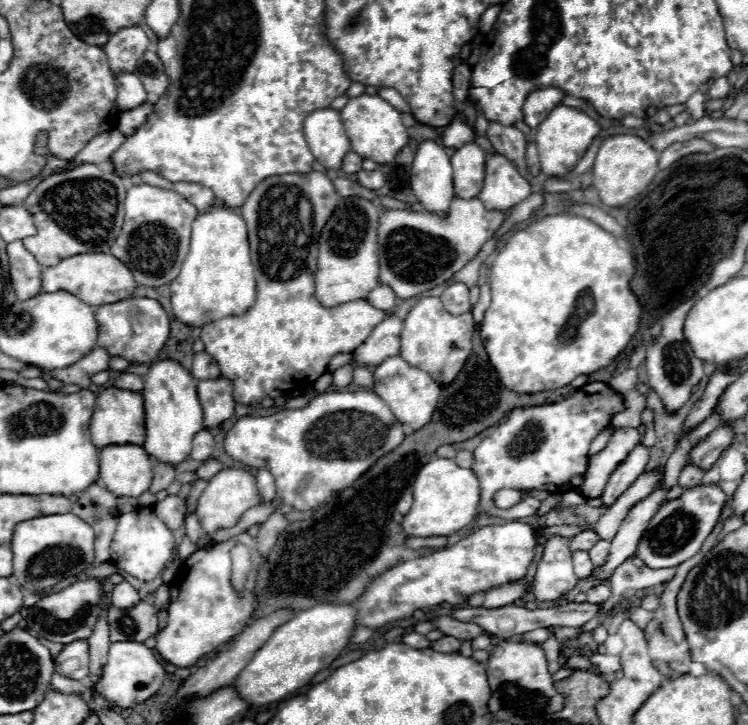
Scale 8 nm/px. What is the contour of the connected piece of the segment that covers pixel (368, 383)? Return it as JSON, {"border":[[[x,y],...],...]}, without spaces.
{"border":[[[356,367],[354,369],[354,383],[360,385],[360,387],[372,387],[374,385],[374,379],[372,379],[372,371],[368,367]]]}

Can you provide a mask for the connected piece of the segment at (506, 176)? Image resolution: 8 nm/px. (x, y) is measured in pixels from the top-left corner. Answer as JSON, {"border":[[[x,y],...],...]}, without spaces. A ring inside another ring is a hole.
{"border":[[[486,153],[486,177],[478,199],[496,211],[508,211],[530,195],[530,183],[500,153]]]}

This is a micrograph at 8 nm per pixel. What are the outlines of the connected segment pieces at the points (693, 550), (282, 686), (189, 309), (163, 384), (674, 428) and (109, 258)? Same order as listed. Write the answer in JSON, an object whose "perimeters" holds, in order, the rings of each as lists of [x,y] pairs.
{"perimeters":[[[[702,485],[702,487],[684,491],[678,499],[662,503],[662,507],[652,517],[648,529],[644,531],[644,535],[638,543],[636,557],[642,559],[652,569],[676,567],[682,561],[690,559],[692,555],[696,555],[700,551],[704,539],[714,529],[724,501],[726,501],[726,495],[716,485]]],[[[324,603],[296,613],[272,633],[272,637],[254,653],[254,659],[236,677],[234,689],[240,699],[250,707],[264,707],[306,687],[310,679],[324,669],[324,665],[328,667],[344,651],[356,627],[354,621],[356,609],[352,605]]],[[[214,207],[196,217],[192,225],[190,251],[182,263],[180,275],[170,283],[170,293],[174,317],[190,327],[204,327],[208,321],[246,313],[254,305],[256,289],[246,223],[236,211]]],[[[172,359],[152,363],[146,379],[144,379],[144,409],[146,409],[146,441],[144,451],[164,461],[166,465],[180,465],[192,449],[194,435],[204,427],[202,425],[202,407],[196,395],[196,383],[190,371],[186,371],[180,363]]],[[[654,391],[646,393],[646,401],[648,407],[654,411],[654,429],[656,429],[656,445],[652,447],[652,455],[650,455],[650,463],[646,467],[646,471],[662,471],[668,457],[672,455],[672,451],[676,449],[676,439],[680,437],[682,431],[682,423],[690,411],[690,401],[676,413],[666,413],[662,407],[662,401],[656,397]]],[[[84,253],[84,255],[74,255],[68,259],[62,259],[54,267],[42,268],[40,279],[42,289],[40,293],[68,291],[92,307],[128,299],[128,297],[132,297],[134,287],[136,287],[136,281],[134,281],[130,269],[110,253]]]]}

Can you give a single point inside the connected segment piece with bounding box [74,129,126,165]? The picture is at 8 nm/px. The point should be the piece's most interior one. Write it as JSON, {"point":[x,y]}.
{"point":[101,148]}

